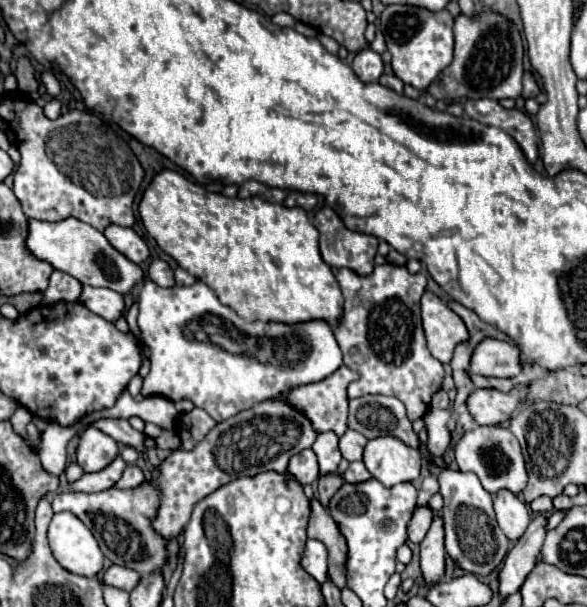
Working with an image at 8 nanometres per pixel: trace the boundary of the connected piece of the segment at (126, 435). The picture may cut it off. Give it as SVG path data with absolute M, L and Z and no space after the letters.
M99 419L93 423L93 427L97 427L99 431L107 433L109 437L113 437L117 443L129 445L133 449L137 449L137 453L147 453L145 447L145 433L135 431L127 419Z

